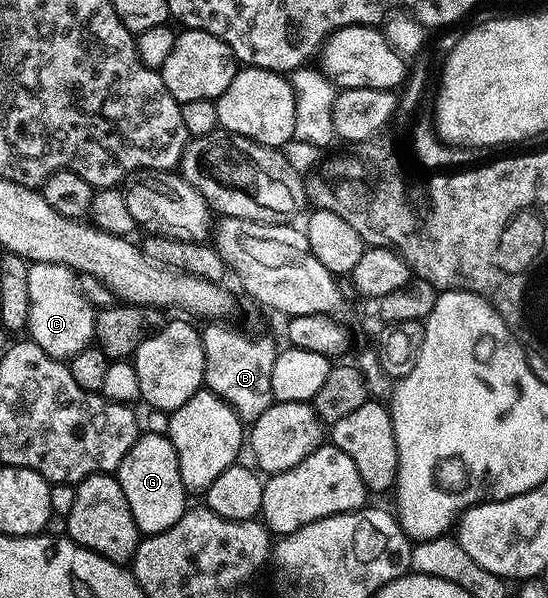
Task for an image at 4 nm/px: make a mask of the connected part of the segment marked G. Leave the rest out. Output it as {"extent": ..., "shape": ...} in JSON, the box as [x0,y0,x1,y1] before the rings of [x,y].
{"extent":[114,432,186,534],"shape":[[[145,432],[137,437],[134,447],[126,451],[114,476],[122,487],[122,495],[126,495],[126,503],[130,503],[130,515],[134,515],[134,523],[141,534],[166,531],[174,527],[174,523],[178,523],[185,513],[186,490],[182,483],[182,471],[178,471],[178,455],[172,440],[165,434]]]}

